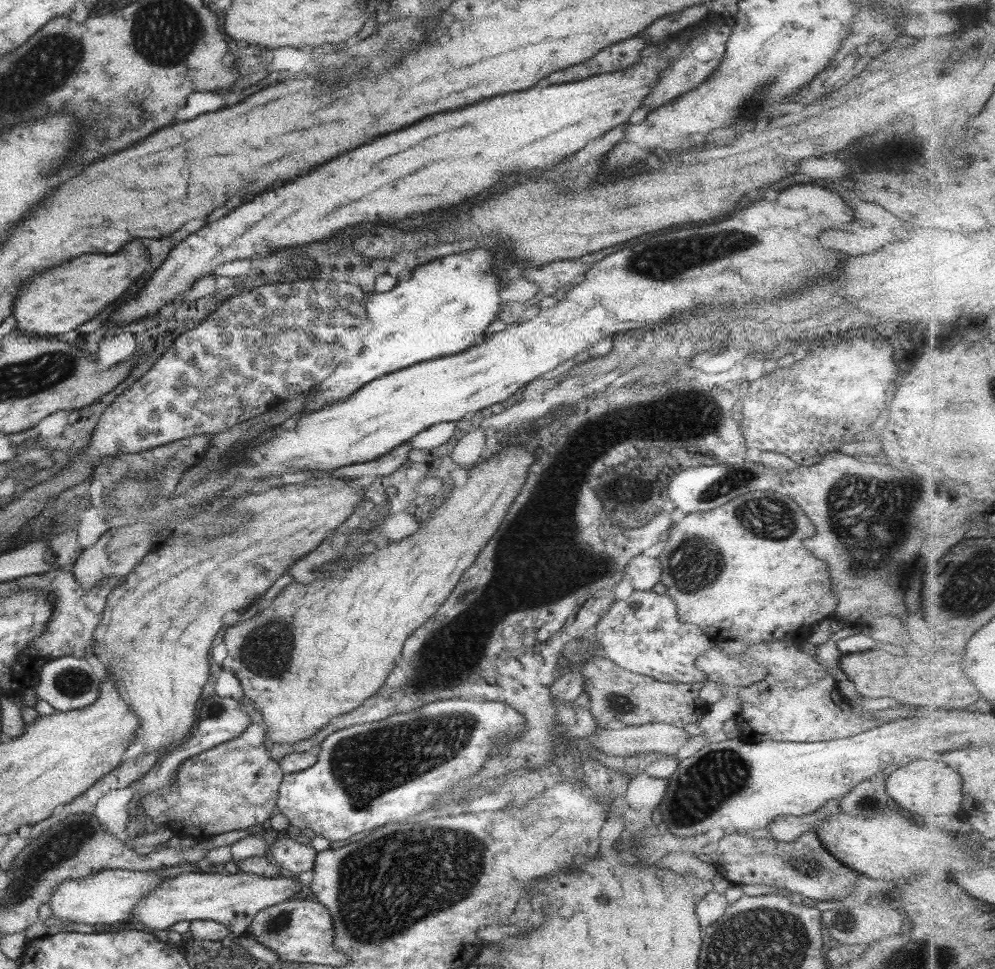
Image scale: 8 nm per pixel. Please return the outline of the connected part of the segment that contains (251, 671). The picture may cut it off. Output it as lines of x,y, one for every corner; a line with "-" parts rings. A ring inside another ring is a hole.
505,446
503,450
495,453
495,456
491,456
489,460
485,460
485,462
477,464
475,468
471,468
467,472
469,484
453,486
449,490
449,496
443,500
443,504
439,508
432,510
433,516
431,516
429,522
421,524
419,530
415,534
411,534
409,538
403,538
399,542
391,542
385,548
377,548
375,552
371,552
369,556
359,560
355,566
347,568
345,576
341,576
341,574
337,574
337,570
333,570
331,573
311,582
297,583
295,581
291,585
285,585
275,595
275,598
270,600
267,608
256,611
252,617
241,621
239,624
224,627
223,644
225,644
226,656
220,668
231,673
239,681
241,694
253,702
253,708
257,710
259,718
263,719
263,723
265,723
267,739
273,741
273,743
285,744
293,744
305,740
313,736
313,733
321,730
325,724
333,721
333,718
357,708
365,698
371,697
371,694
381,687
383,680
387,678
391,668
397,661
395,658
399,658
399,652
401,652
401,646
403,646
405,639
421,624
428,622
433,613
437,612
437,609
441,607
441,603
445,601
446,596
449,596
449,593
456,587
461,574
466,568
469,568
470,564
475,562
479,551
488,544
491,534
499,528
509,504
513,502
513,496
517,496
517,492
521,490
521,484
525,482
525,476
527,476
527,468
531,464
533,464
531,451
527,452
527,450
523,450
518,446

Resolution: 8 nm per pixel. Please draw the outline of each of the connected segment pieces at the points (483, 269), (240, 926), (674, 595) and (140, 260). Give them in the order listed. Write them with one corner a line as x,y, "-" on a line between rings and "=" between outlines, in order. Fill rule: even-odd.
471,250
421,264
411,278
398,281
391,290
373,293
365,303
370,328
362,338
360,352
341,362
334,372
309,389
302,402
302,412
320,410
326,405
346,400
357,388
389,372
439,358
453,356
474,346
485,327
497,318
501,303
500,279
493,273
493,256
485,250
=
240,871
237,874
183,872
175,878
162,880
160,886
146,894
144,899
139,899
125,924
153,932
169,929
179,920
213,920
225,925
232,936
239,936
245,933
244,929
257,912
291,899
299,892
297,878
288,877
267,879
=
781,486
774,490
749,492
715,510
687,514
679,524
671,526
669,538
664,538
665,546
657,557
661,562
658,581
667,588
664,593
675,603
680,622
697,626
714,641
741,639
759,644
768,639
797,638
801,626
815,625
831,617
838,603
829,586
829,568
825,568
826,564
821,560
813,558
801,544
813,533
813,524
803,516
803,511
795,506
795,502
789,502
789,496
=
131,240
124,246
125,250
112,255
79,256
69,264
61,264
29,280
19,290
13,304
13,316
17,322
15,329
23,333
37,332
38,336
64,334
75,330
79,324
95,316
101,308
117,300
127,290
127,286
143,274
149,262
149,254
139,240

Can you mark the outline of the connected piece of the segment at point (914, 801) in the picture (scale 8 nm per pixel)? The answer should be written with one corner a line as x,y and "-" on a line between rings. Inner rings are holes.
917,760
887,776
887,796
891,796
911,816
959,816
964,806
964,777
943,762

